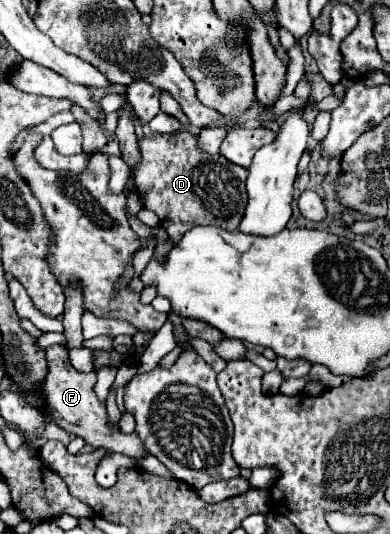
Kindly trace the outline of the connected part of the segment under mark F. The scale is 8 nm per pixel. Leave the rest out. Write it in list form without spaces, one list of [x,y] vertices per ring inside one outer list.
[[[61,344],[49,346],[47,348],[47,376],[43,378],[41,386],[39,386],[39,394],[43,396],[43,404],[45,404],[45,412],[47,416],[65,432],[81,436],[87,444],[91,444],[93,448],[105,448],[109,452],[121,452],[125,456],[131,458],[141,458],[145,454],[143,442],[139,440],[139,436],[133,434],[123,434],[117,432],[109,426],[107,422],[107,412],[105,412],[105,404],[97,400],[93,386],[97,382],[95,372],[83,374],[75,368],[71,368],[71,362],[67,360],[67,348]]]

